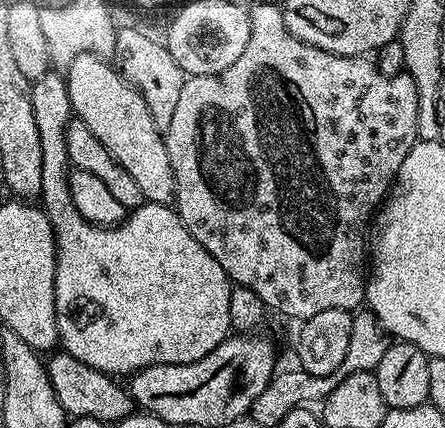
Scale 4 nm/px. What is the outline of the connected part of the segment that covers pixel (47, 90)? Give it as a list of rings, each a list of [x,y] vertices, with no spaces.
[[[55,71],[43,72],[37,80],[31,81],[30,102],[34,110],[34,122],[38,125],[38,142],[42,148],[42,184],[38,200],[52,224],[52,233],[56,235],[54,310],[60,335],[59,347],[63,351],[69,352],[74,358],[78,358],[78,362],[86,362],[86,366],[94,366],[94,370],[106,372],[113,378],[122,378],[120,376],[124,375],[127,377],[133,372],[139,372],[141,368],[149,368],[151,364],[185,364],[186,362],[198,362],[198,358],[206,358],[206,354],[210,354],[210,350],[217,348],[223,340],[227,340],[233,331],[230,322],[230,294],[234,287],[232,281],[228,279],[226,270],[222,270],[222,266],[218,266],[218,262],[214,262],[214,258],[210,258],[210,254],[205,248],[192,237],[190,230],[186,230],[186,226],[180,220],[180,215],[169,205],[144,202],[140,207],[131,209],[127,213],[126,219],[112,228],[103,228],[97,224],[86,222],[86,218],[82,218],[82,214],[78,214],[68,189],[66,168],[60,165],[60,160],[64,162],[68,159],[64,129],[67,127],[68,121],[73,119],[74,113],[68,97],[67,79],[61,73],[59,76]]]

